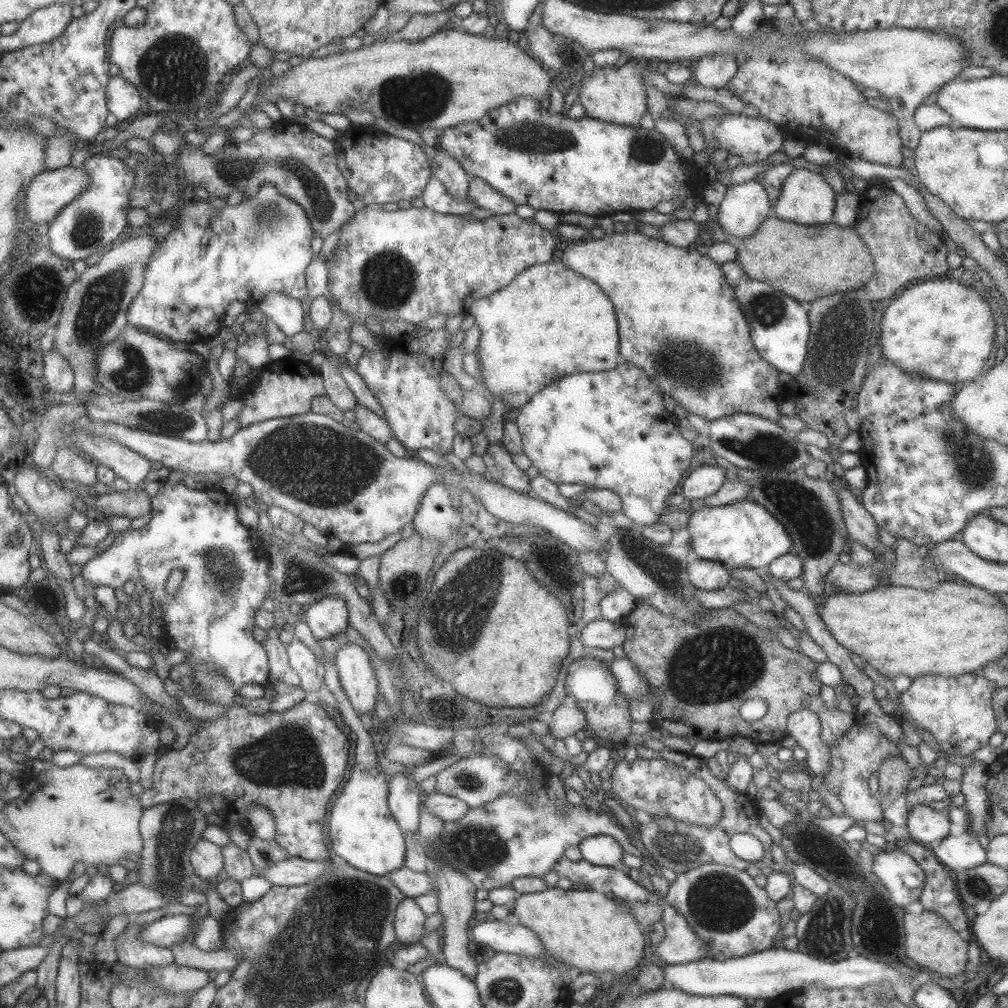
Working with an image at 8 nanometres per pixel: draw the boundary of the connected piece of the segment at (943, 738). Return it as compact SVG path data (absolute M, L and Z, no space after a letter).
M978 672L957 677L922 675L915 678L905 692L899 693L899 711L895 717L899 722L905 718L926 729L942 753L967 757L975 750L987 747L989 736L996 732L991 694L997 689Z

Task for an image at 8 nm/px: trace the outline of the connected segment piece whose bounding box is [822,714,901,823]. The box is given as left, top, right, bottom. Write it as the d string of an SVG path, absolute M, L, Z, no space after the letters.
M854 714L852 725L834 743L831 743L831 746L828 746L828 750L827 771L822 774L822 782L837 795L837 798L843 805L843 815L850 816L855 820L861 820L862 823L867 821L881 822L883 820L881 813L884 808L878 803L875 795L873 796L869 793L867 780L869 780L871 774L875 774L878 771L883 760L898 756L901 752L893 742L883 736L875 722L870 723L867 719L857 714Z

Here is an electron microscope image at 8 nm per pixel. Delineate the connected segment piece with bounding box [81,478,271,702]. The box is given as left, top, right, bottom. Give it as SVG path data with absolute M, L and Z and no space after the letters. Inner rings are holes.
M161 478L156 495L150 498L149 522L138 529L129 527L127 532L117 534L109 548L99 551L82 564L81 569L84 582L95 587L109 586L114 589L126 583L132 586L143 584L158 607L156 615L165 623L162 639L173 643L175 649L185 653L185 660L181 664L170 667L169 680L177 684L185 695L207 702L208 698L203 694L199 696L197 686L191 682L191 673L196 665L217 670L217 675L225 677L235 693L250 683L264 686L268 680L266 652L262 644L255 642L251 635L251 629L255 625L253 614L261 607L265 597L270 596L267 560L259 560L259 537L253 529L239 524L234 503L213 487L189 489L183 482L169 485ZM173 569L182 571L184 579L175 594L168 596L164 584Z

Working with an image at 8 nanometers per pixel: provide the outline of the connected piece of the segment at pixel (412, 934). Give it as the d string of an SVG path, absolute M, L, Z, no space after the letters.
M403 898L394 912L393 936L403 944L411 944L421 938L422 924L426 916L413 899Z

